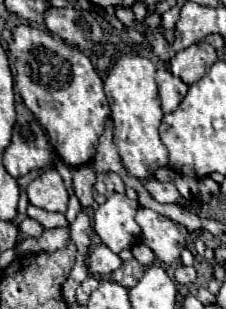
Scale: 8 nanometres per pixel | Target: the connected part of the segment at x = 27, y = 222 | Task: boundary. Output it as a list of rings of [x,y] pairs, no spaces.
[[[26,217],[22,223],[20,223],[20,231],[18,231],[18,241],[22,241],[24,237],[38,237],[40,233],[44,231],[44,227],[38,223],[38,221],[34,221],[34,219],[30,219],[30,217]]]

